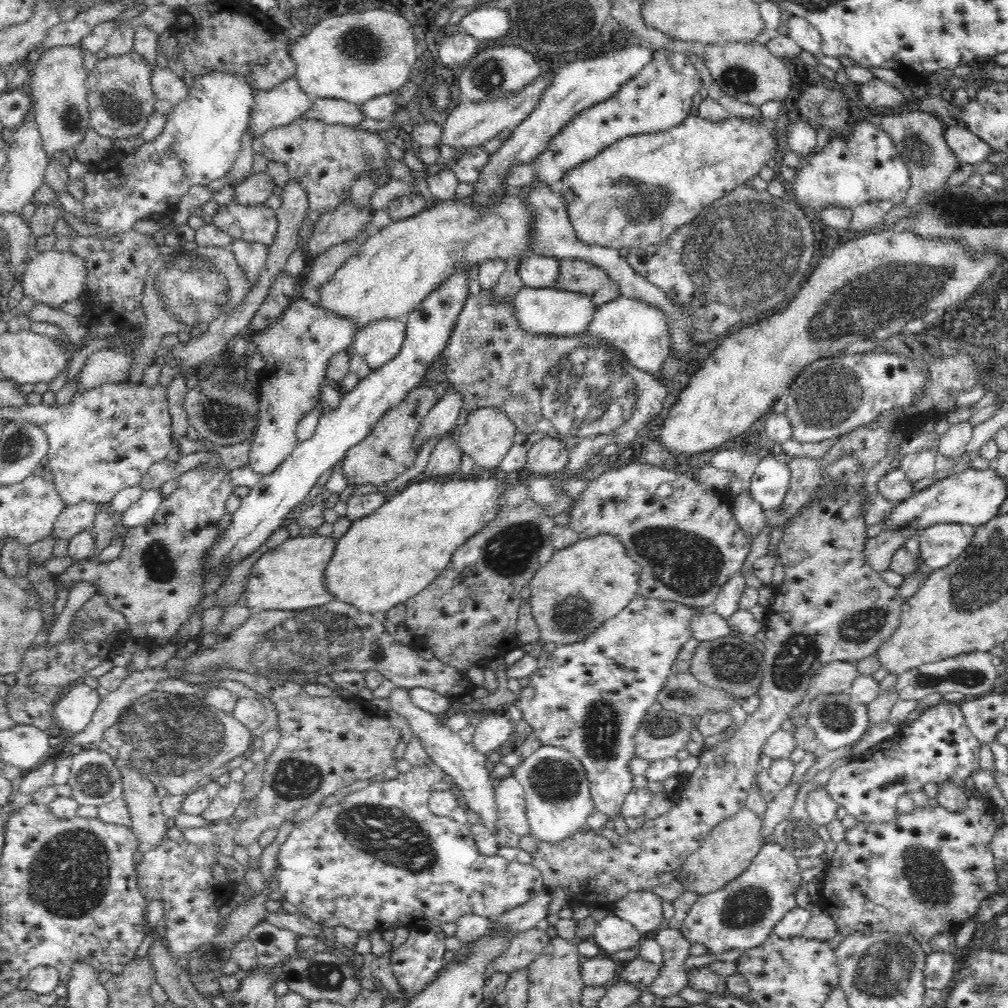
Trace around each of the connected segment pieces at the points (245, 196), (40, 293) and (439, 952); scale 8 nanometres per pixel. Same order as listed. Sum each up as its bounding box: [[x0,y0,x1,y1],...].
[[233,171,275,205],[18,248,86,309],[391,926,446,995]]

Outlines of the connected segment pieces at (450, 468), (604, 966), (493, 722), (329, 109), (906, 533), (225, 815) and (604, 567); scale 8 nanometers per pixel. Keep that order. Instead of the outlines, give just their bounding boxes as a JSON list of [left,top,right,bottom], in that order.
[[408,434,462,484],[581,956,621,987],[472,712,515,755],[304,98,365,127],[865,528,917,572],[202,781,244,820],[529,534,640,646]]

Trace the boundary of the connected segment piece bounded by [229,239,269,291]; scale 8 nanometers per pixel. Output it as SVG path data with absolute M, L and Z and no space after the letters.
M233 239L229 248L234 253L240 267L246 271L246 280L250 281L251 291L259 281L261 272L266 268L268 247L260 242Z

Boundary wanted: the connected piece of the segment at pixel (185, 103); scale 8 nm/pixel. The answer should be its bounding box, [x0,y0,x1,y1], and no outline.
[80,72,256,239]

